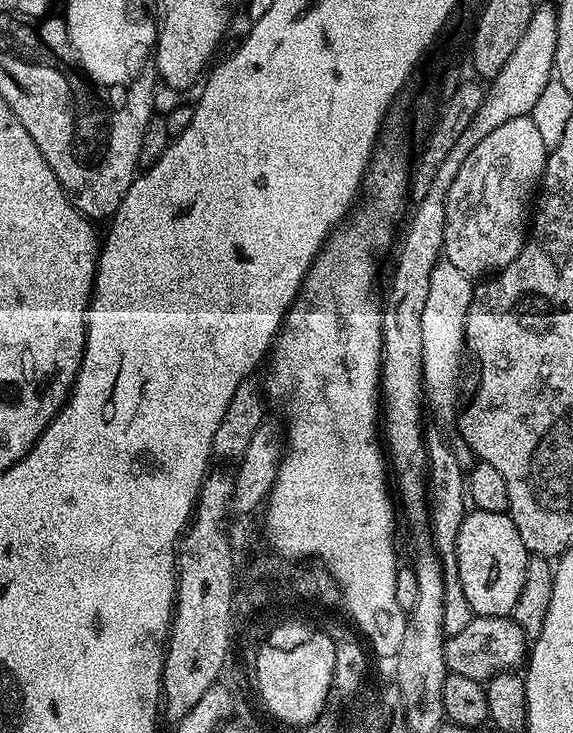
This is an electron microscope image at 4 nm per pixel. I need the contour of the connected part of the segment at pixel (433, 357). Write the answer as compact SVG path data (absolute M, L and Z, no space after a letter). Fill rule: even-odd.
M441 259L430 274L430 290L426 307L422 309L422 366L427 401L442 415L448 416L456 408L456 379L460 376L460 351L465 351L464 323L472 301L473 281L458 266Z

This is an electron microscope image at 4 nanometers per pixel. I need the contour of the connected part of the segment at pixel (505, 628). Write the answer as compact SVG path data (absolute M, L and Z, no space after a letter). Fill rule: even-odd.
M473 615L470 626L465 626L460 633L444 641L444 661L449 673L462 674L462 678L474 678L481 682L497 676L499 672L519 669L529 651L529 637L508 616Z

